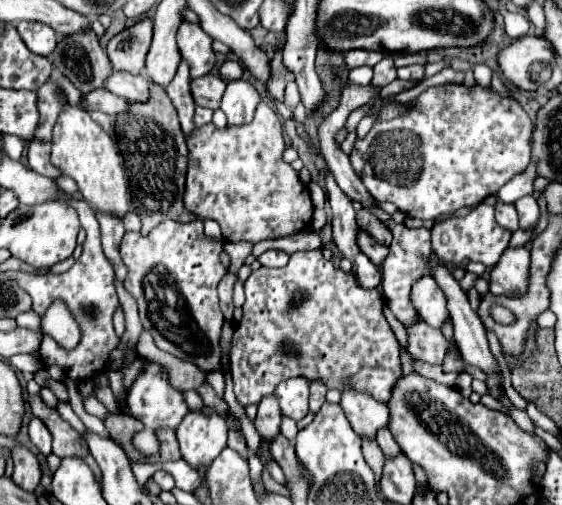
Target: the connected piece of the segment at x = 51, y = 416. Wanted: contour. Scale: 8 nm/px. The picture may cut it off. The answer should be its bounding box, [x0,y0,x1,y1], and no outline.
[29,396,101,486]

